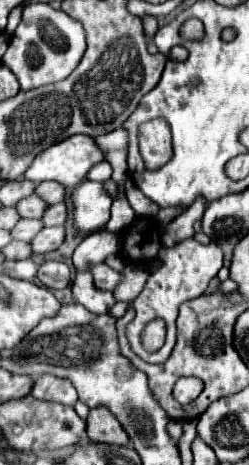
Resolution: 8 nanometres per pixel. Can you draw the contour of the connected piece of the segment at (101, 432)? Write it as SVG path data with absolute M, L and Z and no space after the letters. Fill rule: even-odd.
M106 408L90 410L86 424L88 424L86 430L88 430L90 442L114 444L114 446L128 446L128 442L130 442L128 434L120 426L120 422Z

